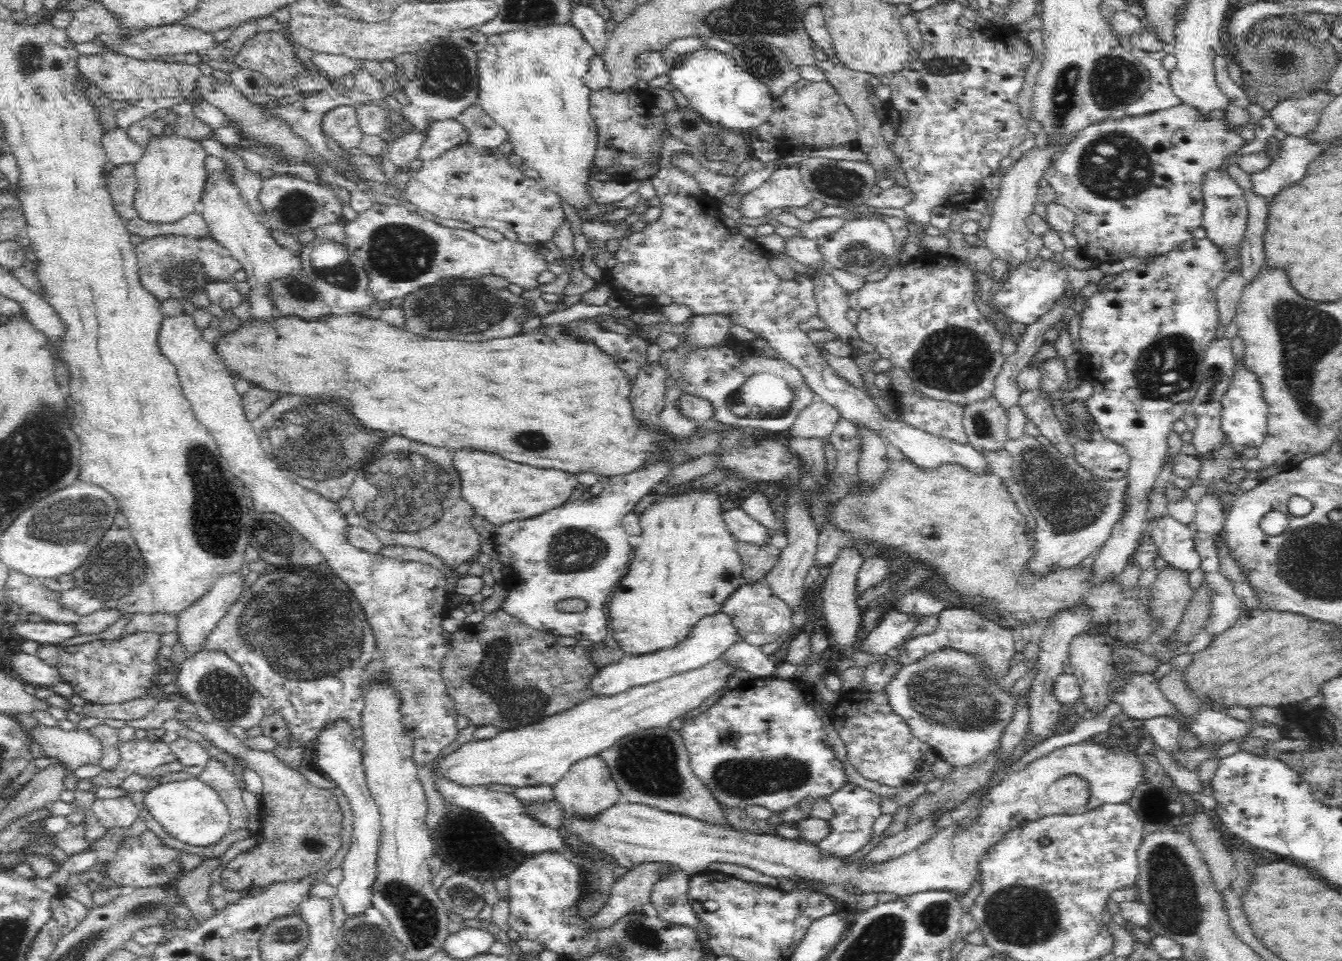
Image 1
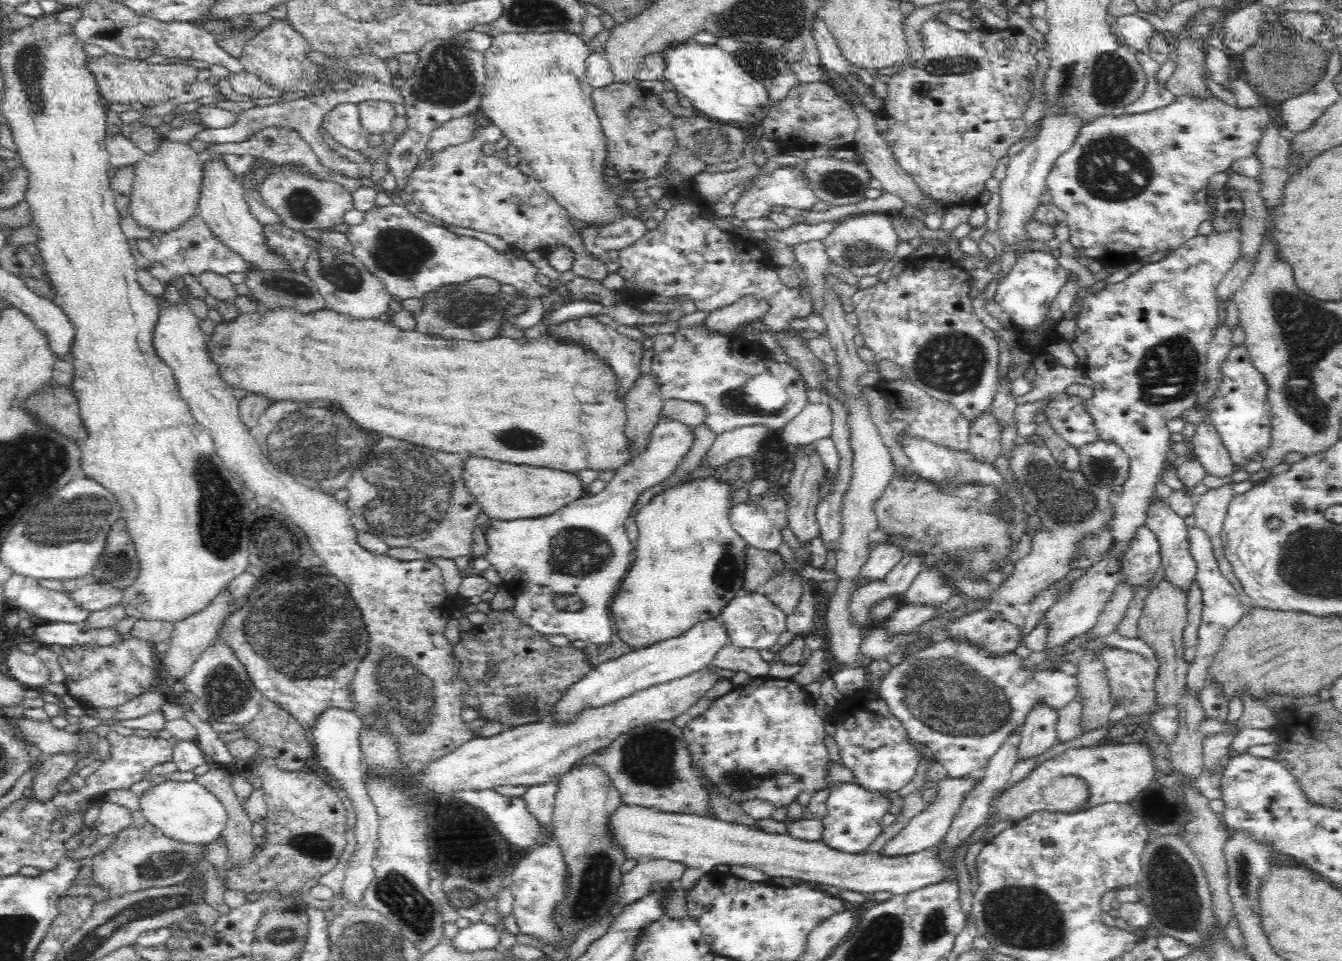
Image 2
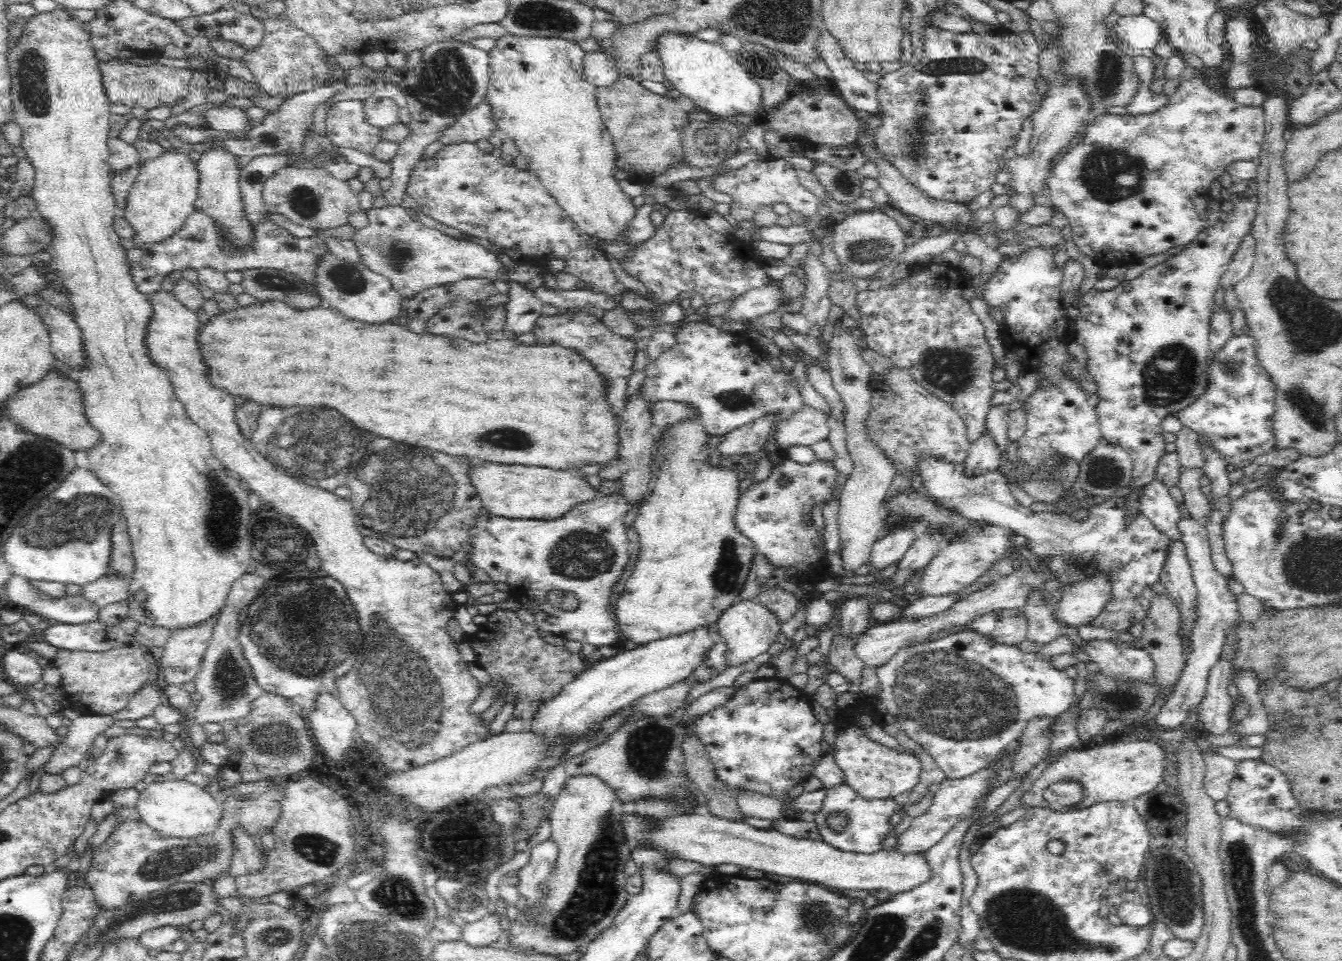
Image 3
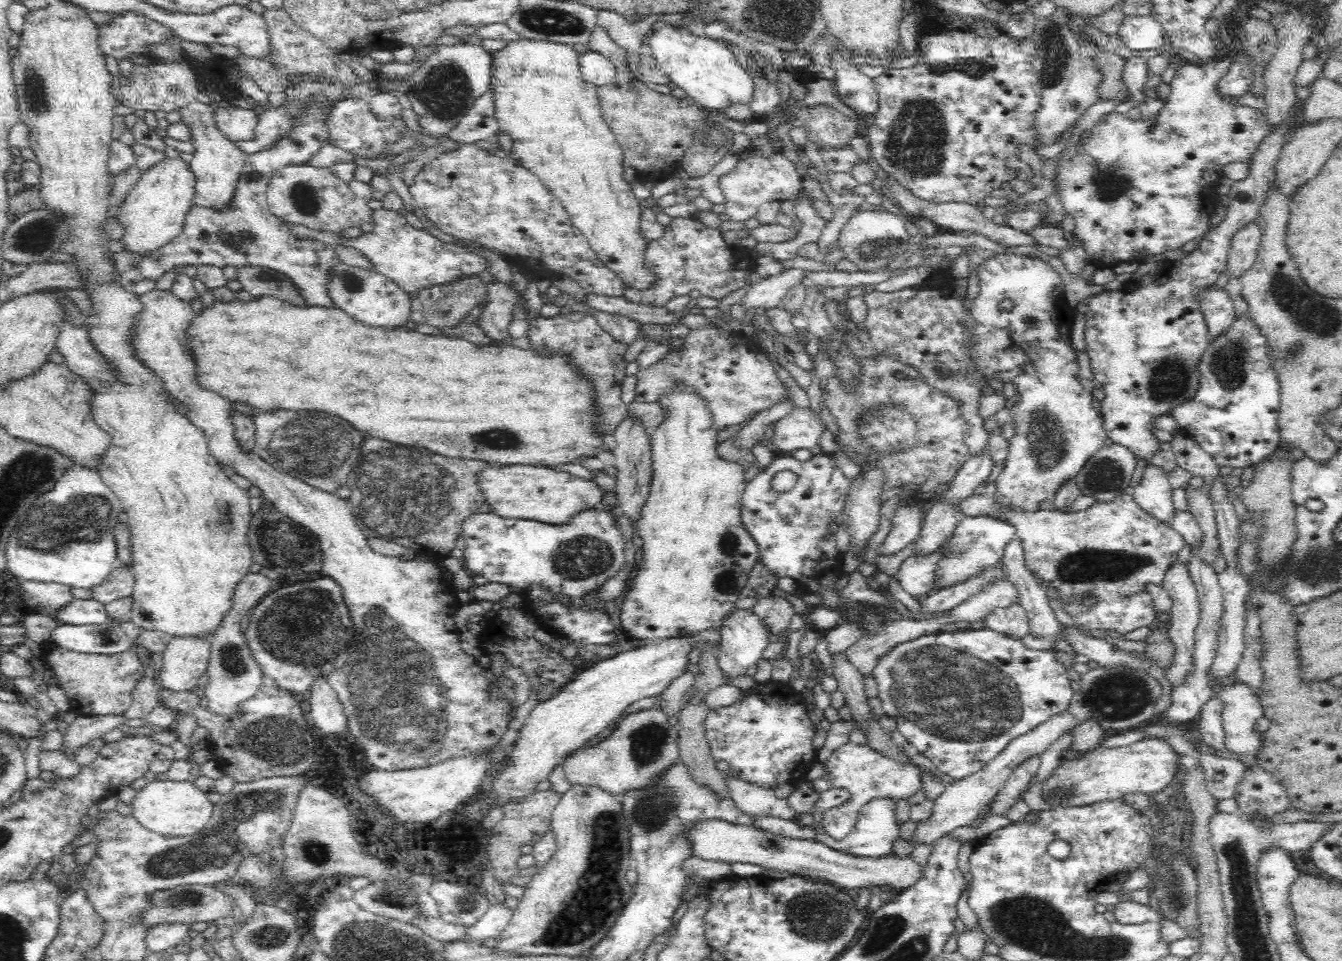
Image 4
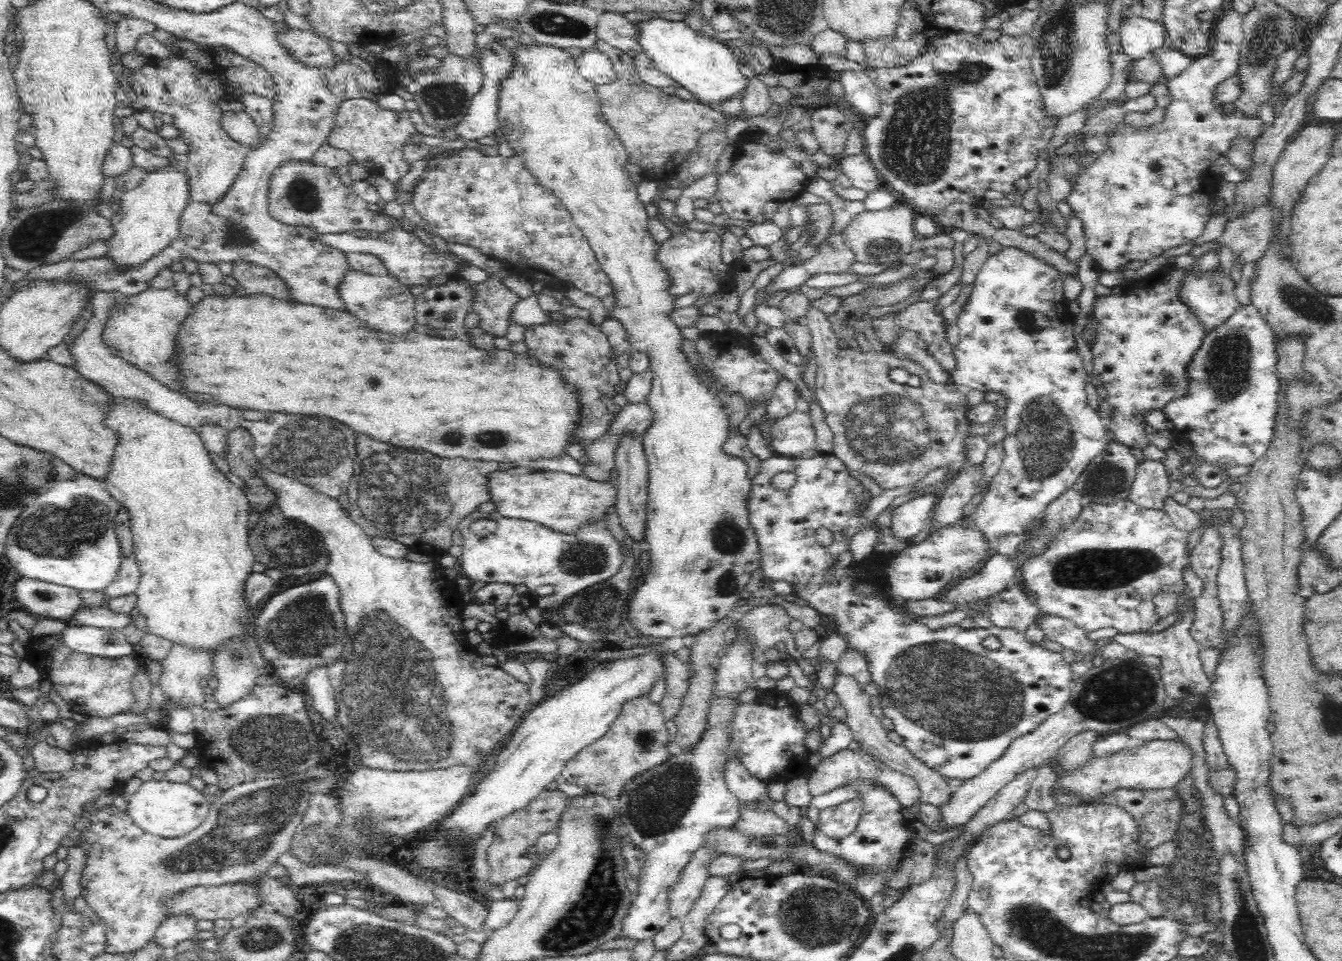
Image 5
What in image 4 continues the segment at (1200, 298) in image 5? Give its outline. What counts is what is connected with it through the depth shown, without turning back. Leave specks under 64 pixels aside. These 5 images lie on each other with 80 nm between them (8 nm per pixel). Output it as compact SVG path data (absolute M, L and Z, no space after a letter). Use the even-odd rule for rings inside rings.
M1210 288L1202 296L1202 313L1206 319L1208 339L1217 340L1228 332L1236 320L1230 293L1222 288Z

